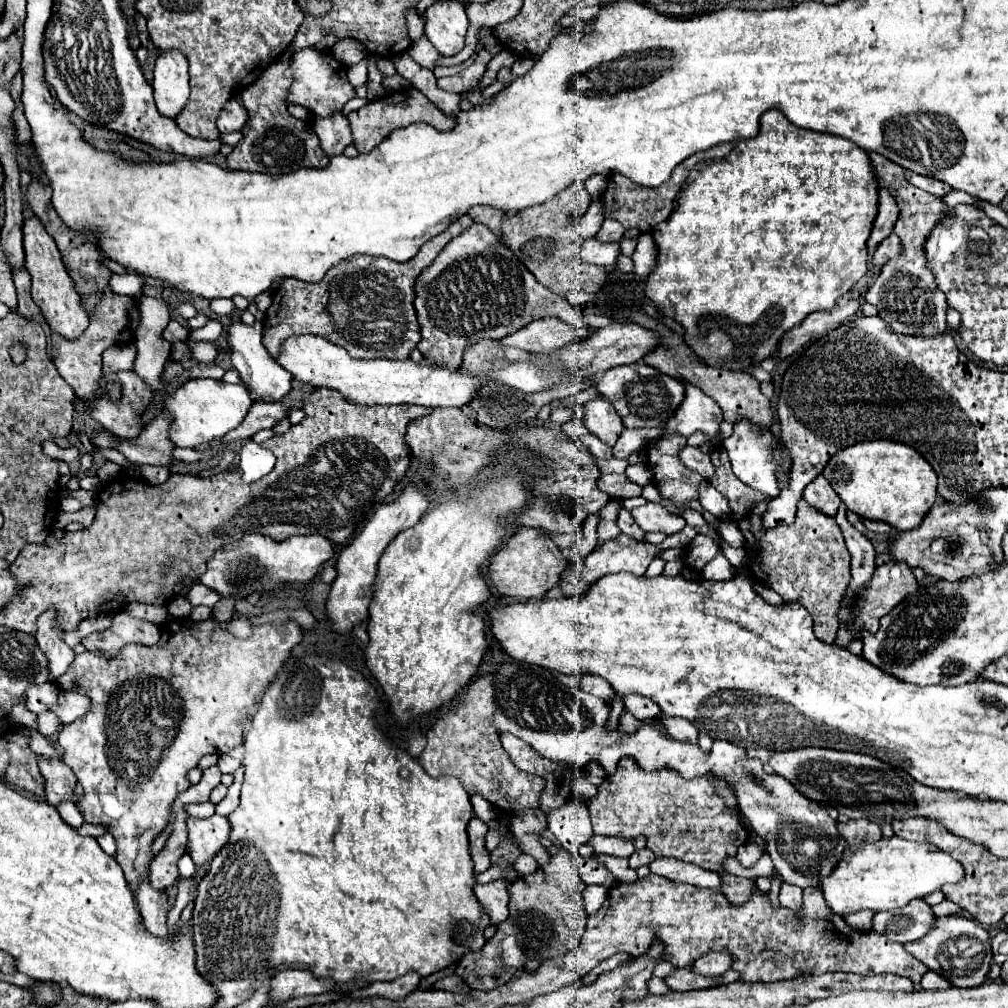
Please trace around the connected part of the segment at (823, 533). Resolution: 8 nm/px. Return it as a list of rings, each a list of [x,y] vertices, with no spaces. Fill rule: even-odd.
[[[714,449],[712,463],[716,467],[716,473],[710,479],[710,483],[730,501],[734,521],[746,537],[746,543],[748,543],[746,567],[750,569],[750,573],[754,575],[758,583],[768,585],[778,595],[782,595],[786,603],[794,601],[802,605],[814,619],[814,635],[820,641],[832,643],[836,637],[836,629],[838,629],[836,613],[840,607],[840,599],[850,583],[850,553],[844,545],[842,531],[836,525],[834,517],[826,517],[818,513],[816,509],[810,509],[804,501],[800,501],[796,521],[792,525],[784,525],[784,527],[762,533],[760,517],[766,511],[767,503],[772,498],[764,495],[765,500],[762,501],[762,493],[754,493],[756,501],[752,501],[752,497],[750,501],[746,501],[748,497],[742,497],[746,495],[744,489],[738,489],[738,493],[734,493],[732,481],[736,477],[732,475],[726,449]],[[734,497],[738,497],[738,501],[734,501]]]

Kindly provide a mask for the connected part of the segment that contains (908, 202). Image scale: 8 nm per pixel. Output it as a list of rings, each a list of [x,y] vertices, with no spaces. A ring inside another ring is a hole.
[[[870,153],[870,159],[876,169],[880,187],[886,189],[888,193],[892,193],[900,207],[900,219],[896,223],[894,233],[902,239],[904,251],[902,251],[902,257],[896,257],[894,261],[888,261],[882,267],[878,279],[866,291],[866,301],[870,305],[878,307],[878,317],[882,317],[892,327],[894,333],[904,333],[904,335],[912,335],[912,337],[942,335],[942,333],[946,333],[948,303],[946,303],[944,293],[938,289],[938,285],[934,281],[932,269],[928,267],[924,245],[926,245],[932,229],[946,217],[948,205],[942,199],[910,185],[904,177],[904,169],[900,165],[894,165],[894,161],[890,161],[878,153]]]

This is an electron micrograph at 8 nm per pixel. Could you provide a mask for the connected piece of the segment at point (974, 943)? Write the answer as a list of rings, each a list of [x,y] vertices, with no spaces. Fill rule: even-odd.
[[[940,917],[938,925],[922,939],[906,943],[904,949],[924,963],[930,971],[942,975],[954,987],[976,987],[988,977],[992,963],[992,947],[988,931],[966,917]]]

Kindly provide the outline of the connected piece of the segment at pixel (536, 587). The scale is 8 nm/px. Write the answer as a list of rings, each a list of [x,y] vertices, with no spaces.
[[[520,527],[516,535],[508,539],[508,543],[494,555],[488,573],[494,587],[506,595],[516,599],[540,599],[548,589],[560,583],[562,571],[568,567],[568,559],[562,555],[558,545],[538,529]]]

